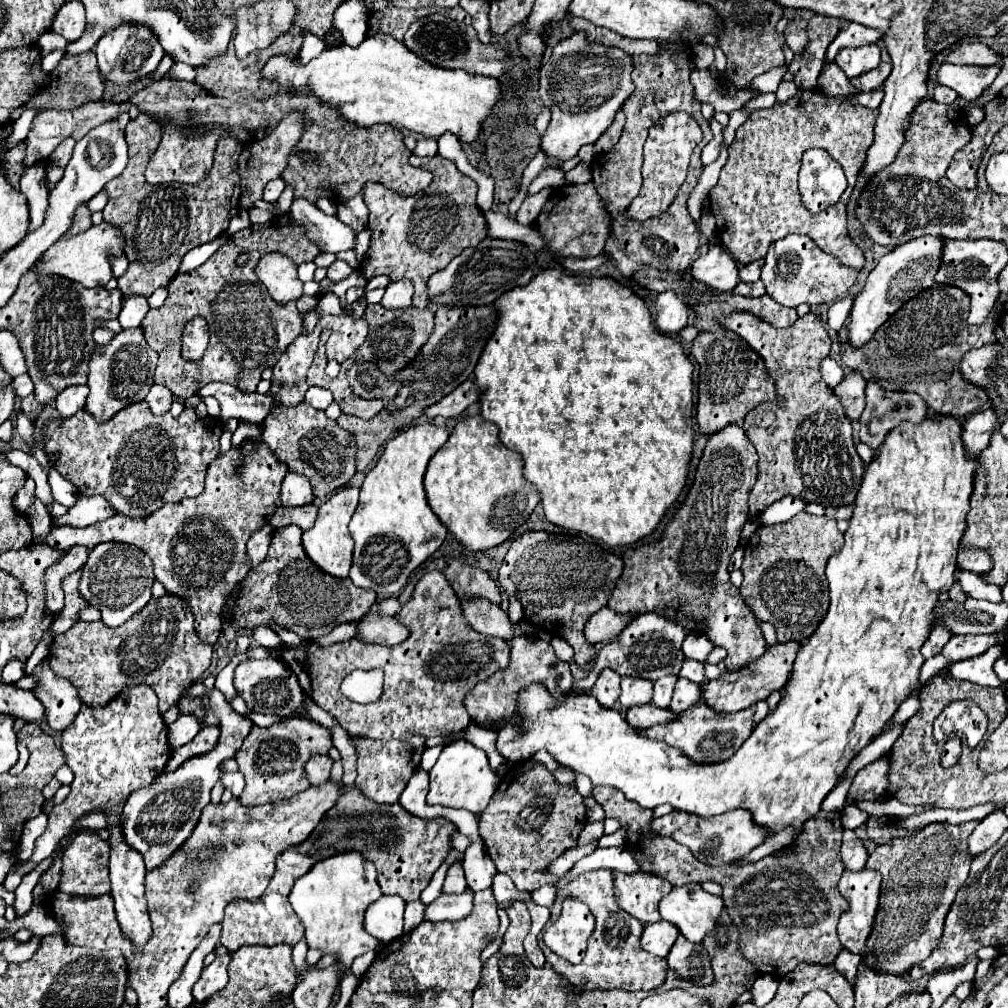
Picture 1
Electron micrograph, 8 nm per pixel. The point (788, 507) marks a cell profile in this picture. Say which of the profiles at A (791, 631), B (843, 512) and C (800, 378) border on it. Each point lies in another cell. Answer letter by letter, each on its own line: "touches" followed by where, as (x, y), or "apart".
A: touches (783, 521)
B: apart
C: touches (773, 503)

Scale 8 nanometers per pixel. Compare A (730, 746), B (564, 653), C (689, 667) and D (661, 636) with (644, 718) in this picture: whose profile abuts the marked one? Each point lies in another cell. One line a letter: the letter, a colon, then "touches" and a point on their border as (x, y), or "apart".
A: touches (658, 724)
B: apart
C: apart
D: apart

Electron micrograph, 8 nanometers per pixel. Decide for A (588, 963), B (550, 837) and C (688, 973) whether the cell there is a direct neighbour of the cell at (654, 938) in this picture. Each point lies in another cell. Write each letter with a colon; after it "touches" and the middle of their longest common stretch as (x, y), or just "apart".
A: touches (645, 949)
B: apart
C: touches (671, 947)

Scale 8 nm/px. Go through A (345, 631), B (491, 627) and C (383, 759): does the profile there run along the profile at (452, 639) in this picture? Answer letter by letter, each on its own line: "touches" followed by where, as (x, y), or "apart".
A: touches (323, 646)
B: touches (475, 629)
C: touches (389, 739)

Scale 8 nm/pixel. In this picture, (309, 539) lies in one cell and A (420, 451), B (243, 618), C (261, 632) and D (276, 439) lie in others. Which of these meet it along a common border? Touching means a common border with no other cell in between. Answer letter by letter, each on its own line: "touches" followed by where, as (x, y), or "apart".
A: touches (350, 532)
B: touches (317, 565)
C: apart
D: touches (334, 492)

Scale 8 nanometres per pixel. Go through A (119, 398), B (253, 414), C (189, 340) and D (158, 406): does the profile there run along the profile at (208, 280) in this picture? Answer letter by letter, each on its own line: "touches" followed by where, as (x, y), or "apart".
A: touches (153, 350)
B: touches (227, 383)
C: touches (207, 343)
D: touches (166, 387)

